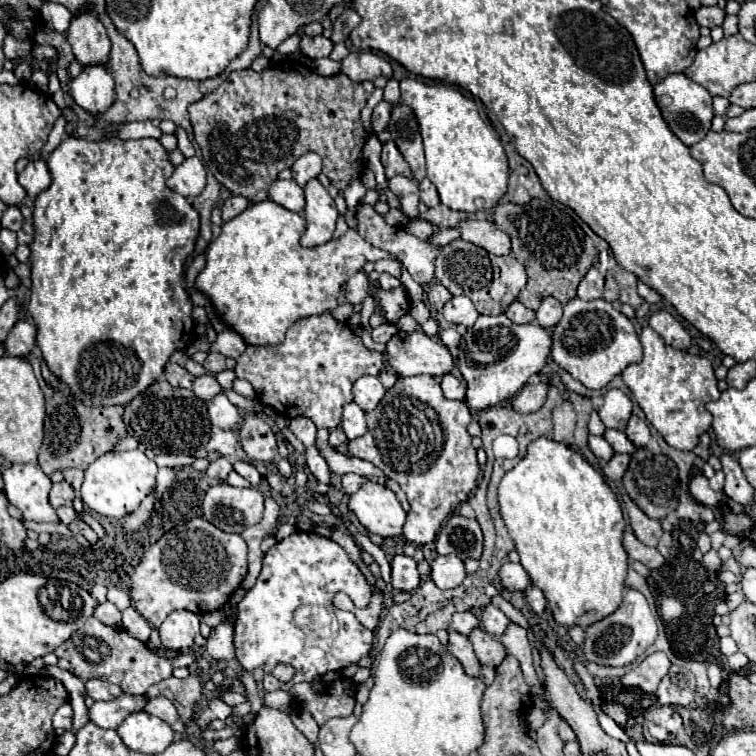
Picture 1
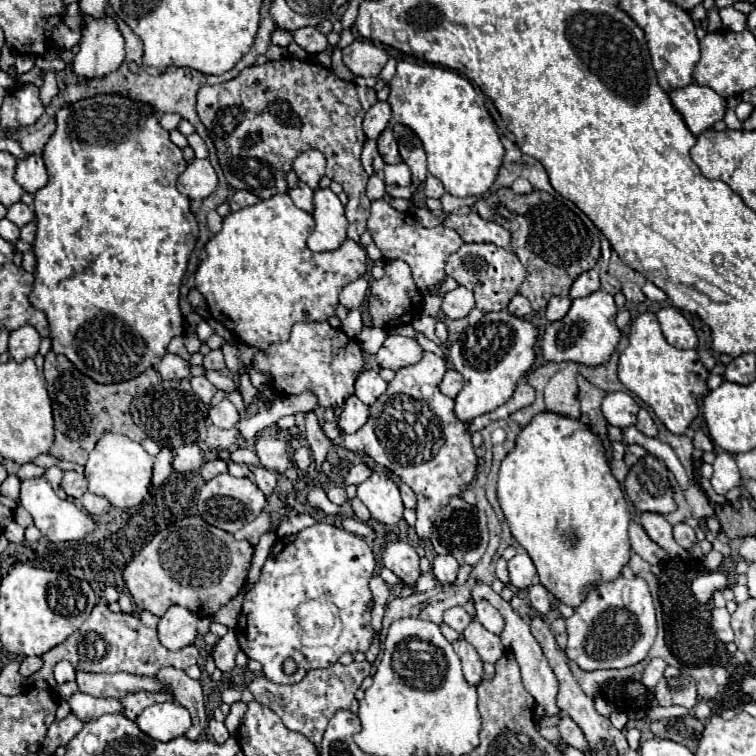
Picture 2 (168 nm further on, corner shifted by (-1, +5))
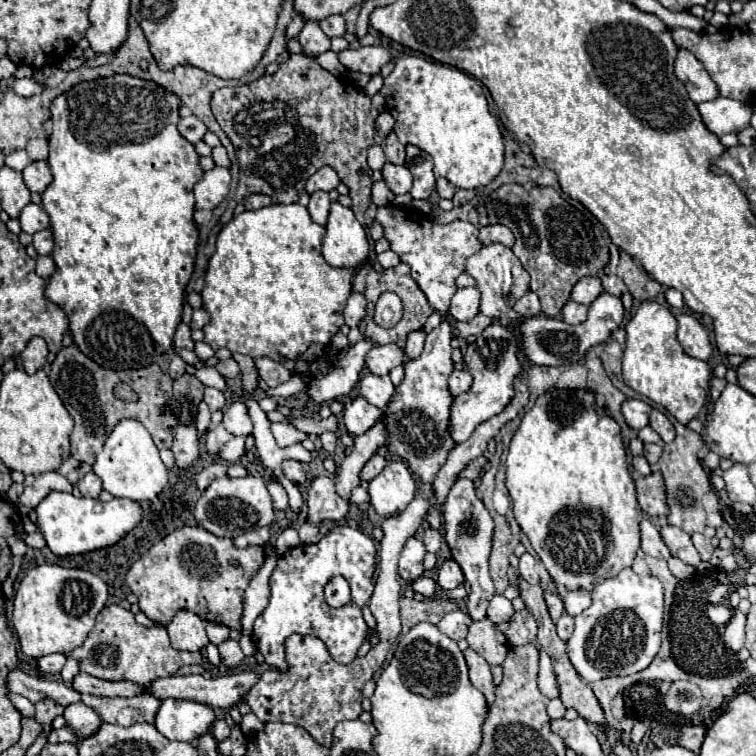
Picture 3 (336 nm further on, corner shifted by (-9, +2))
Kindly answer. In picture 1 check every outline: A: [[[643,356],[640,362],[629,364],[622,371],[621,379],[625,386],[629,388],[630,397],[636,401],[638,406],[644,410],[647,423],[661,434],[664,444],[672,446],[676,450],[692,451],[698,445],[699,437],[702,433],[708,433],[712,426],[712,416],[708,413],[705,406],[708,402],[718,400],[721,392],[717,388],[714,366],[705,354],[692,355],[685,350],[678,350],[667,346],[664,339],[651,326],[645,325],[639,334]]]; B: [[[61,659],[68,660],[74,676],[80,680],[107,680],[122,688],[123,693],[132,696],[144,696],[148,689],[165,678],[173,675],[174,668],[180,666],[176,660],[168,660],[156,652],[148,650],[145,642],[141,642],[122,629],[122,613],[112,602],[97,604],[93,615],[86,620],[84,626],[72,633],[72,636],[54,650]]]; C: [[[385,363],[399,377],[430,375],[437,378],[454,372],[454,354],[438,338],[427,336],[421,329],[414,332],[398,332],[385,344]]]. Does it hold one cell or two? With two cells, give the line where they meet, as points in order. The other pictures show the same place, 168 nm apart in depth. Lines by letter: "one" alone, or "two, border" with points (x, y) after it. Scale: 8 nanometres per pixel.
A: one
B: two, border (93, 616), (108, 625), (121, 627)
C: one

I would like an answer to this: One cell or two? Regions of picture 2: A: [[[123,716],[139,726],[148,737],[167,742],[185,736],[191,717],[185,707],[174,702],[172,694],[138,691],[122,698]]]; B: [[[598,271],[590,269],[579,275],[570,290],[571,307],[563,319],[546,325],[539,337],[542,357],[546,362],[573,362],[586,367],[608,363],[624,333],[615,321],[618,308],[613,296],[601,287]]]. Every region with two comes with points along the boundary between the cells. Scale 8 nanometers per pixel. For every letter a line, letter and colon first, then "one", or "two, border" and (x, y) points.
A: two, border (173, 702), (165, 701), (150, 704), (134, 720)
B: two, border (602, 288), (587, 294), (572, 300)

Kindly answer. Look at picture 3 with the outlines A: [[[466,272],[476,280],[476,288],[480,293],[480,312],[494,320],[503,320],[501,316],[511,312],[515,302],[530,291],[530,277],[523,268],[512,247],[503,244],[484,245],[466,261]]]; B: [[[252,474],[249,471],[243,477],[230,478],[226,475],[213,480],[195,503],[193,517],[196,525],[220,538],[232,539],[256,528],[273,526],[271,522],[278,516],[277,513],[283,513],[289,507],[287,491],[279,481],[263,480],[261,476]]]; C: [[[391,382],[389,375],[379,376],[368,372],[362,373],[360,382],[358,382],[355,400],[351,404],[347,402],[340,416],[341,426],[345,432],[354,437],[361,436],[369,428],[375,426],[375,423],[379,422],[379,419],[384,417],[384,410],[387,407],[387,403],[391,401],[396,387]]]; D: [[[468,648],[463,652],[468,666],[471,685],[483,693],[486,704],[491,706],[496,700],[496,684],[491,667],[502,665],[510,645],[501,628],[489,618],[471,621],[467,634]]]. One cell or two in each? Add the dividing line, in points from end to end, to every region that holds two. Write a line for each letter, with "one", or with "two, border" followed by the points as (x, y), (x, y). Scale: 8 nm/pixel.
A: one
B: two, border (267, 480), (265, 483), (266, 490), (271, 498), (272, 508), (277, 512)
C: two, border (357, 394), (359, 393), (372, 405), (376, 405), (383, 411)
D: two, border (468, 648), (470, 647), (476, 651), (490, 667)

